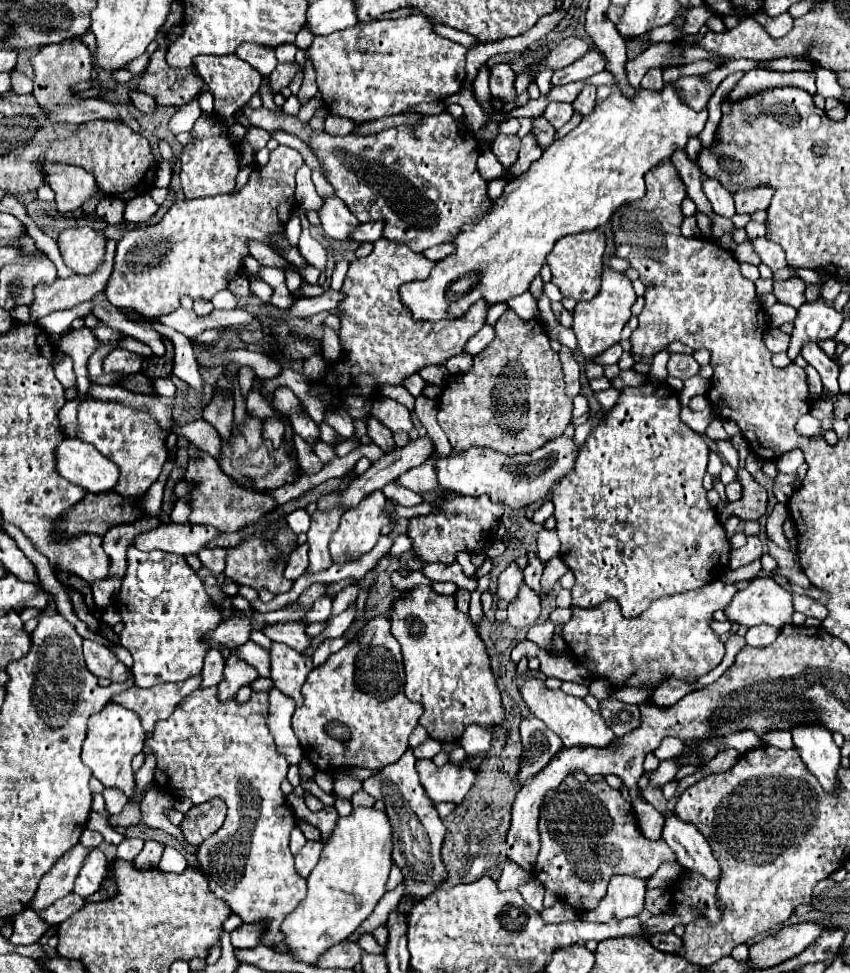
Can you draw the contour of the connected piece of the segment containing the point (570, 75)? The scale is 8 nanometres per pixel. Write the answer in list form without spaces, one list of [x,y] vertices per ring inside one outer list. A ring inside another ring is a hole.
[[[590,50],[586,56],[582,56],[574,64],[556,70],[552,76],[552,84],[570,84],[576,80],[586,80],[586,78],[602,72],[606,68],[606,62],[608,60],[604,60],[604,54]]]

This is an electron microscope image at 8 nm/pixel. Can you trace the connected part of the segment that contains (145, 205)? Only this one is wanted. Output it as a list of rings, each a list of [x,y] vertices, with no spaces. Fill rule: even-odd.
[[[144,194],[142,198],[134,198],[126,204],[126,212],[124,212],[124,220],[126,222],[134,222],[134,224],[142,224],[146,222],[150,216],[154,216],[158,210],[158,204],[154,202],[152,194]]]

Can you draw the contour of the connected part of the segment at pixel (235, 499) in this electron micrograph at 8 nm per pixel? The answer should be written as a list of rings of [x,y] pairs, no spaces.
[[[190,444],[188,454],[190,454],[190,462],[188,462],[186,480],[196,482],[196,488],[190,494],[190,498],[192,498],[190,522],[210,524],[218,532],[236,532],[248,524],[254,524],[260,516],[264,516],[266,512],[270,512],[276,506],[276,502],[270,496],[254,492],[254,490],[246,490],[234,478],[226,476],[222,472],[220,464],[210,454],[198,450],[194,444]]]

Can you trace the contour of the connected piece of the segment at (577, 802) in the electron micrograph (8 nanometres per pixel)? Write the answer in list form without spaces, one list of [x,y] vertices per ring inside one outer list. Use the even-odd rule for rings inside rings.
[[[568,776],[564,784],[546,794],[540,808],[540,852],[534,876],[576,910],[594,910],[606,894],[612,874],[648,880],[666,862],[676,862],[672,848],[662,838],[648,840],[638,826],[632,804],[606,782],[582,784]]]

